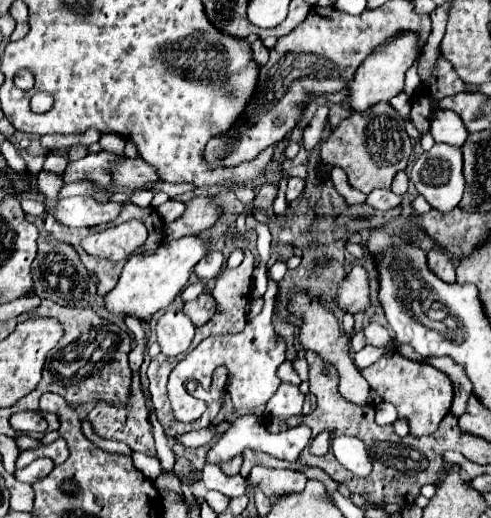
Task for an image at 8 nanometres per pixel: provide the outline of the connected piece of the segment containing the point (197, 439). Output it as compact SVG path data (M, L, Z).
M222 423L218 425L216 429L200 429L200 431L190 431L190 433L184 433L184 435L178 435L176 437L176 443L188 447L188 449L194 449L194 447L202 447L206 445L214 435L222 435L230 425L228 423Z

